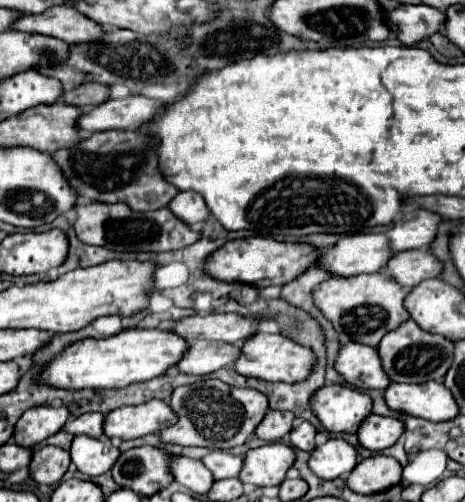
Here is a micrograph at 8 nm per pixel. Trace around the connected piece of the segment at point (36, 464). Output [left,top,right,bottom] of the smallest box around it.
[29,447,69,485]

